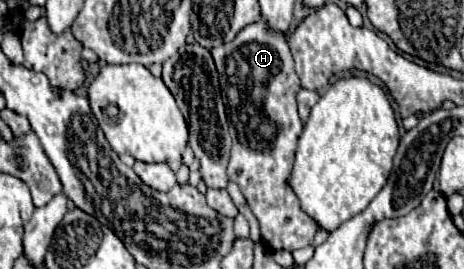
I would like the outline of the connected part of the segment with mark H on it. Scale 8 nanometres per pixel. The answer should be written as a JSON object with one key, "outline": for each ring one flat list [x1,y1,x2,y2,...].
{"outline":[[264,23,246,25,232,43,220,45,210,49,216,69,220,73,220,89,230,121,230,135,232,135,232,155,228,163,228,179,240,185,242,195,246,197,250,211,260,221,260,235,262,241,270,245,270,249,286,249,294,251,306,245,312,245,318,225,300,209,300,201,286,183,292,173,294,151,298,137,302,133,302,121,296,111,296,93,300,91,300,79,294,71,294,61,286,39,278,33,266,29]]}

